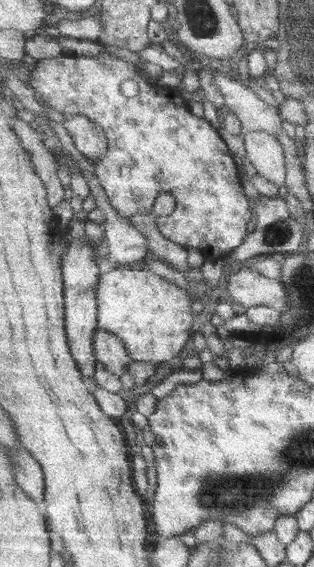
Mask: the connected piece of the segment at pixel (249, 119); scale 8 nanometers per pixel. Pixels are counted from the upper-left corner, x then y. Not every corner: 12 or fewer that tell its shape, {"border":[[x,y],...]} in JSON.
{"border":[[215,70],[228,111],[242,122],[242,135],[267,131],[278,137],[278,108],[249,86]]}

